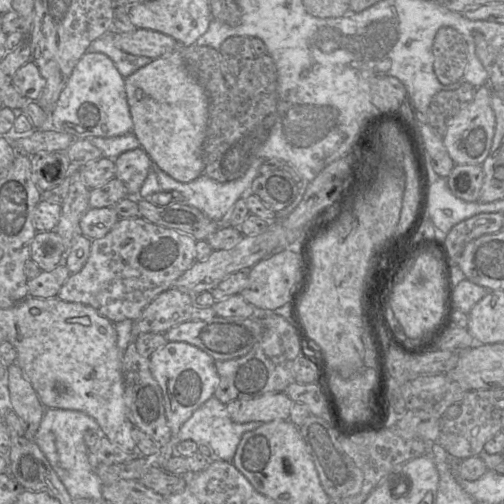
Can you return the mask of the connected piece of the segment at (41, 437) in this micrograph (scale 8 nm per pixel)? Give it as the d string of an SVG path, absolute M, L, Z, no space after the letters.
M66 409L45 410L35 442L47 457L73 500L103 499L103 483L89 462L89 449L84 442L87 430L99 431L99 424L84 412Z

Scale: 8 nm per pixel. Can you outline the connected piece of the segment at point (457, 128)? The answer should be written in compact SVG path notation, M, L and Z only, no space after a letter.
M489 84L478 87L474 99L450 121L443 142L455 164L481 165L487 158L496 125L495 114L491 107L491 95Z

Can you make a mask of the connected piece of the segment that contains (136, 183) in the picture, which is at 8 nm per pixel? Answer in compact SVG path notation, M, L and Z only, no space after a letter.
M142 148L126 151L115 159L116 178L127 187L129 196L140 196L139 191L152 169L152 160Z

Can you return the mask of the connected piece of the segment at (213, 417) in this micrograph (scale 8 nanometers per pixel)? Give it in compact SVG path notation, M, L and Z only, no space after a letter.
M213 395L181 426L178 440L209 446L216 459L232 463L242 436L262 424L257 421L233 422L226 405Z

